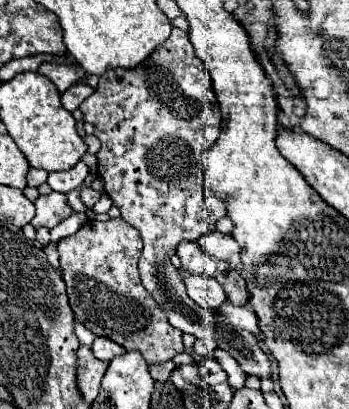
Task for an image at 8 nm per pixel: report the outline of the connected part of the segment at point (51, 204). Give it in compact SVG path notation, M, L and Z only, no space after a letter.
M51 192L49 196L39 196L35 200L35 208L37 208L37 214L31 220L31 224L35 228L39 228L39 226L53 228L55 224L59 224L61 220L65 220L67 216L73 214L71 206L67 204L65 194L61 194L61 192Z

